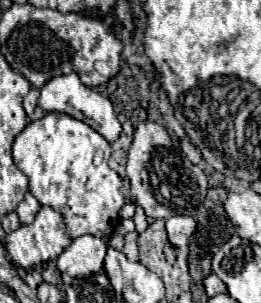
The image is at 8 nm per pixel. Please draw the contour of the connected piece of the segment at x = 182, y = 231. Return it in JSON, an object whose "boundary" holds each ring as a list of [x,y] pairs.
{"boundary":[[[172,216],[166,220],[168,240],[176,248],[182,248],[188,244],[194,228],[196,228],[196,220],[192,216]]]}

